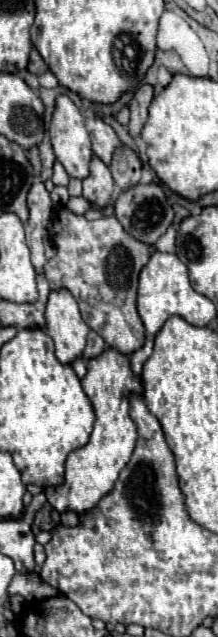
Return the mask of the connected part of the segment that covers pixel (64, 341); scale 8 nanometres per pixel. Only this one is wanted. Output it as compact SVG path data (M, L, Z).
M59 289L49 293L49 303L45 311L47 335L55 343L55 355L61 363L73 363L86 346L89 327L81 319L75 297L69 289Z

